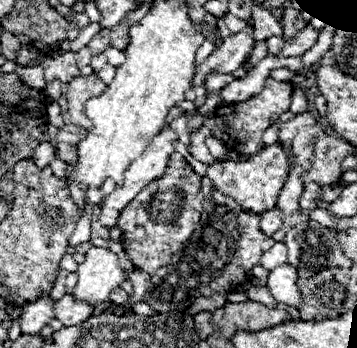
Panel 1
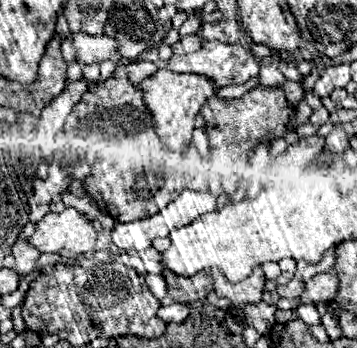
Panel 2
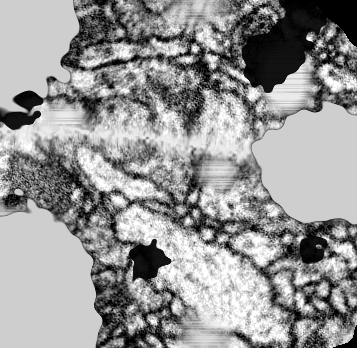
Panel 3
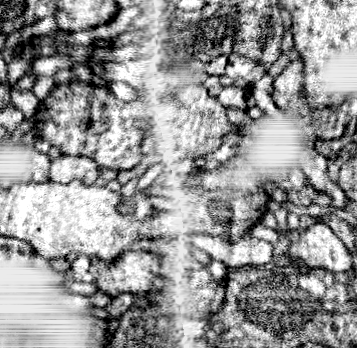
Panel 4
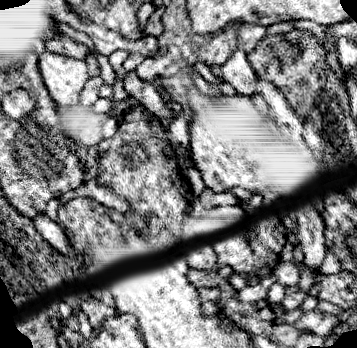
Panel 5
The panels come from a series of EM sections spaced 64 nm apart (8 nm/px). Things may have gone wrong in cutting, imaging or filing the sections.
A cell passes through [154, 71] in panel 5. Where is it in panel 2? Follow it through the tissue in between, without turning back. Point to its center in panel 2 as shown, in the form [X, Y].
[52, 81]

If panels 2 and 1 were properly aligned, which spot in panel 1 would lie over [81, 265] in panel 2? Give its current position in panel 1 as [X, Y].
[65, 255]

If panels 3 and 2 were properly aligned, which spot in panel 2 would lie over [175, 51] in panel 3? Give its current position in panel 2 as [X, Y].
[81, 91]

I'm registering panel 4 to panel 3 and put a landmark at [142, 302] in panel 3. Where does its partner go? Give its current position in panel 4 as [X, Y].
[116, 288]

